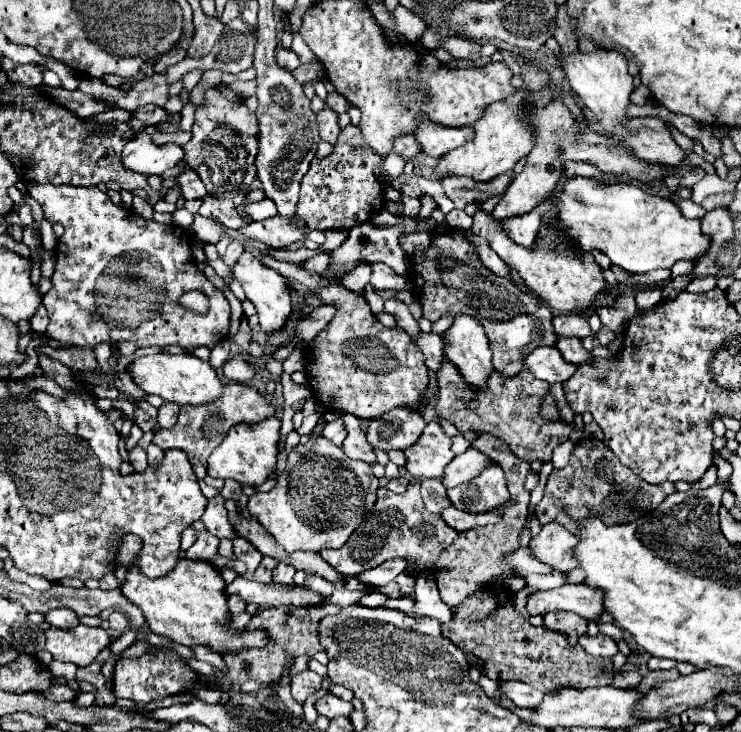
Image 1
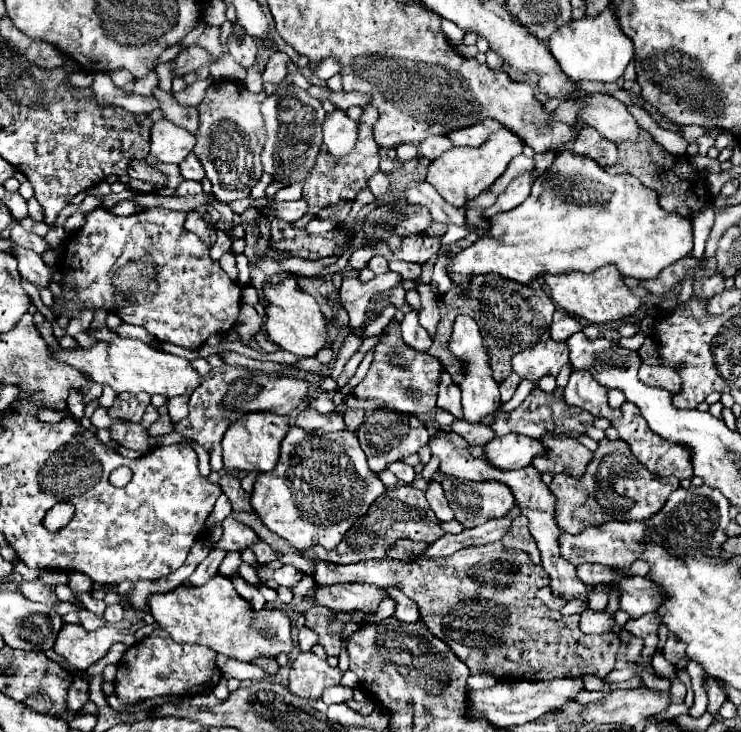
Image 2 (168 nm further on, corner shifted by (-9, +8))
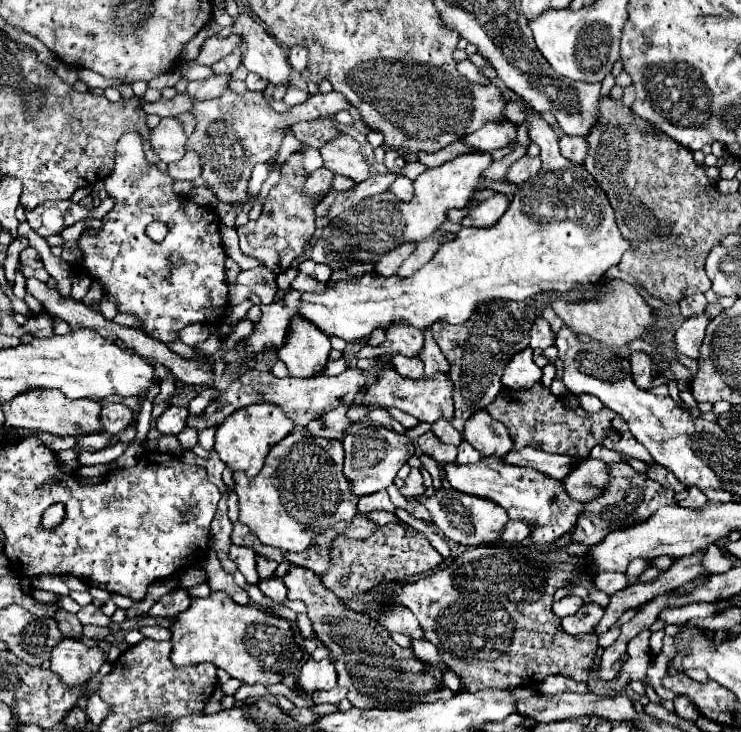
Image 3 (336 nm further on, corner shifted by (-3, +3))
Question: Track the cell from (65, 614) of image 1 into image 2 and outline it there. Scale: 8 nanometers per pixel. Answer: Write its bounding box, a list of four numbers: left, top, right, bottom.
[78,610,104,630]

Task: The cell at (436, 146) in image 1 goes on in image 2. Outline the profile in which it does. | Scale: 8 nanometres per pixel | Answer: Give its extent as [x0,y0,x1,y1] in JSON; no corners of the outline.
[446,118,502,146]

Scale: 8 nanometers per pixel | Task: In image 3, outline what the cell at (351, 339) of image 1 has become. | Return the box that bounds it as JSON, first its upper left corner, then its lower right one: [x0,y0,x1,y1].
[362,361,454,423]

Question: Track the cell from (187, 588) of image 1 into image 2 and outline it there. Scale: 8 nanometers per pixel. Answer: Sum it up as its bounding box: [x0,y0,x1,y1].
[148,574,292,662]

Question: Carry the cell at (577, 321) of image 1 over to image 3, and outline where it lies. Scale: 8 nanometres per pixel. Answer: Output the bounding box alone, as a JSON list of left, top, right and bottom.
[530,317,556,349]

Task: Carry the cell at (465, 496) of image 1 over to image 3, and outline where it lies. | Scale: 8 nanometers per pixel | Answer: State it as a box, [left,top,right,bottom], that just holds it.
[420,487,508,547]

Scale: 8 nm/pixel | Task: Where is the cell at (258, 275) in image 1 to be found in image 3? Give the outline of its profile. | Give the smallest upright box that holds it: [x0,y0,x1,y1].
[276,315,330,377]

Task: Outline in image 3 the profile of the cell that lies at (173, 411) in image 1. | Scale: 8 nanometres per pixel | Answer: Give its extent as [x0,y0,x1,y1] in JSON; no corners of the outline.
[156,405,188,435]

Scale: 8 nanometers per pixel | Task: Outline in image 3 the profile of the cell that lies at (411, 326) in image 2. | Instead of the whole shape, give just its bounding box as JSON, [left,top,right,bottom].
[392,355,424,377]

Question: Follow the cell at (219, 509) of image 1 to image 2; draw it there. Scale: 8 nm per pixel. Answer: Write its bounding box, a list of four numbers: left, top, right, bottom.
[216,518,258,552]

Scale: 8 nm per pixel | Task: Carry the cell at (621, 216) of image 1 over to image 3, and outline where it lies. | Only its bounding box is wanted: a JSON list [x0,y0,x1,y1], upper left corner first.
[244,109,632,355]

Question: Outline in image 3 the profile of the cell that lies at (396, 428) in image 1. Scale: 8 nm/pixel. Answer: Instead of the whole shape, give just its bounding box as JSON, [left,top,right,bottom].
[344,425,414,495]

